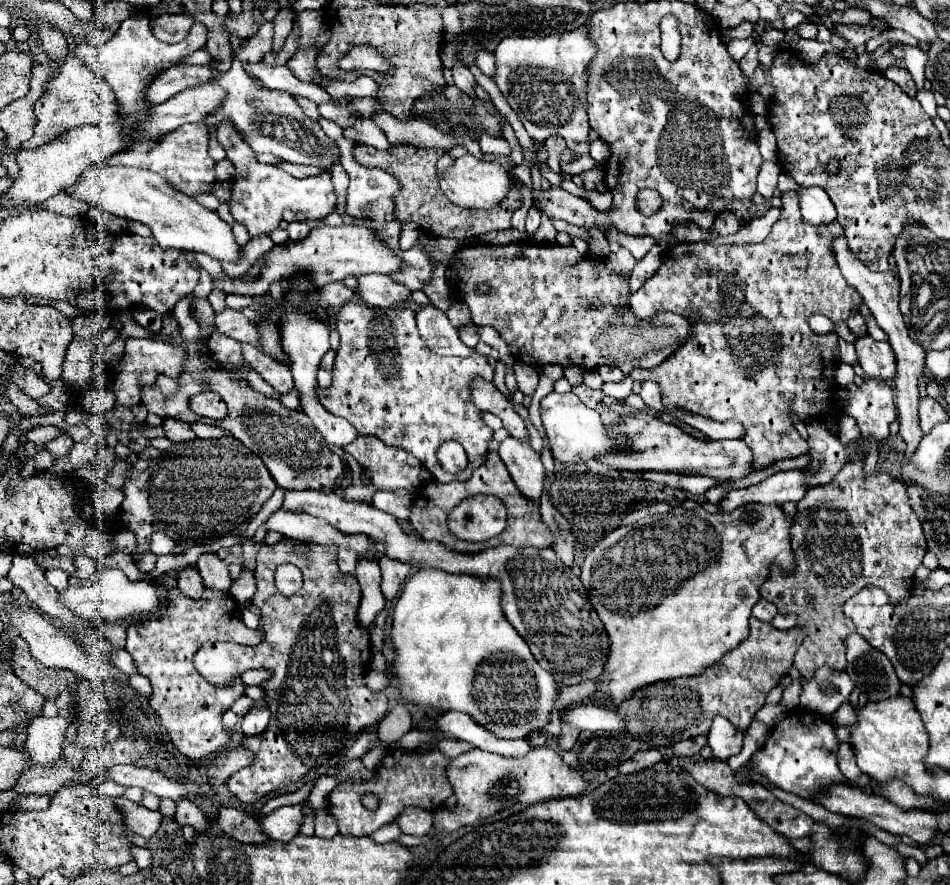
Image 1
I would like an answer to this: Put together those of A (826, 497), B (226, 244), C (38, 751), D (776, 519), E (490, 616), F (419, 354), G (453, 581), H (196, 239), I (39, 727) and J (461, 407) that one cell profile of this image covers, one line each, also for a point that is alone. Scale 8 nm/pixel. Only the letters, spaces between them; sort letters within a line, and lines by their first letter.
A
B H
C I
D
E G
F J

